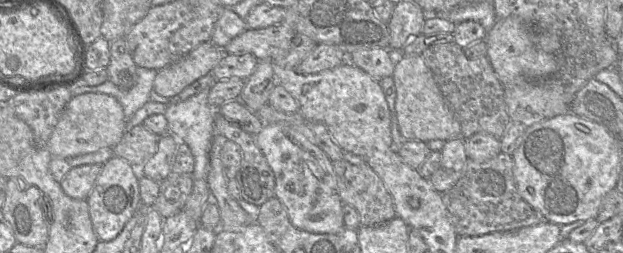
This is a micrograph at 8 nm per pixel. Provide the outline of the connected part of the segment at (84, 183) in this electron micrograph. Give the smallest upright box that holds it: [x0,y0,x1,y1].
[59,164,102,200]

